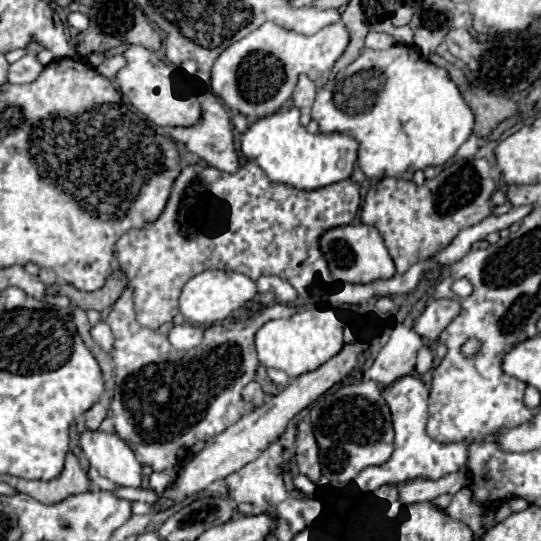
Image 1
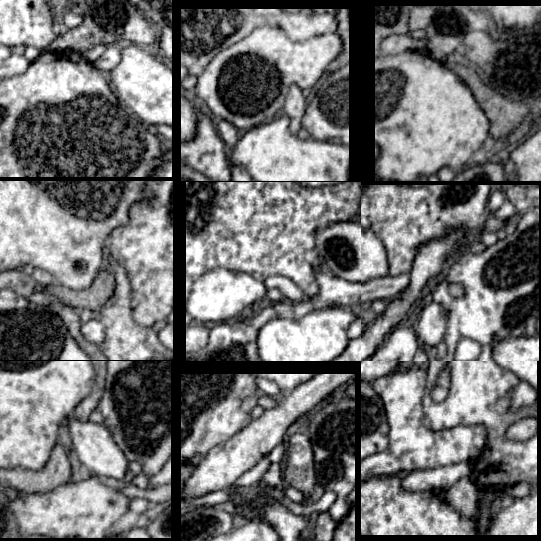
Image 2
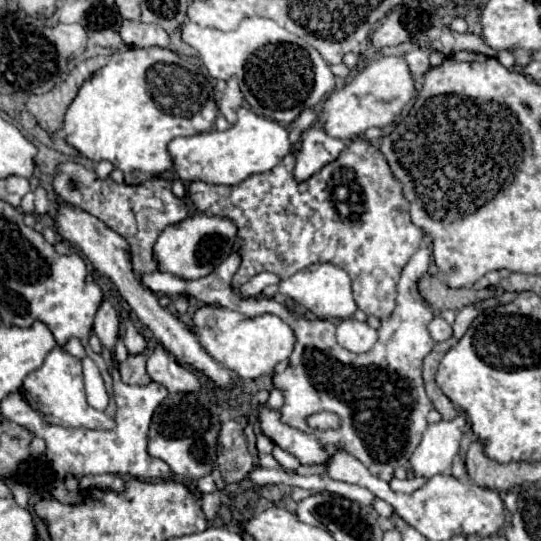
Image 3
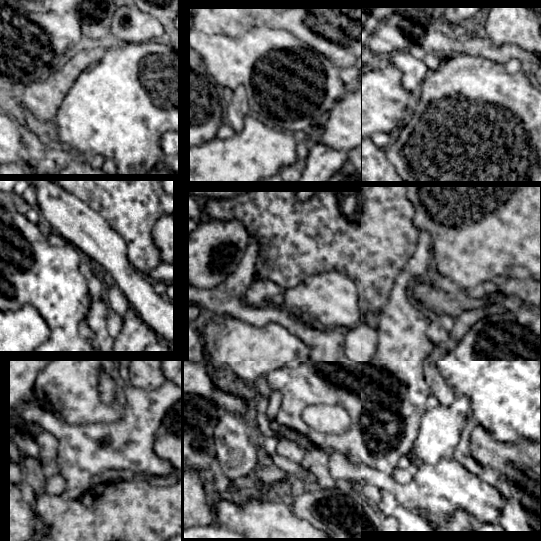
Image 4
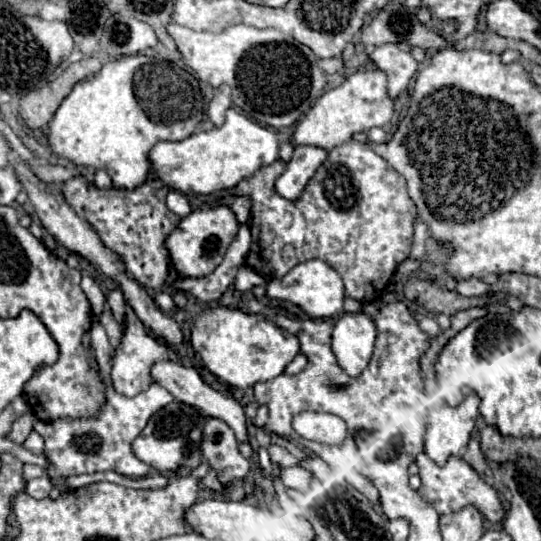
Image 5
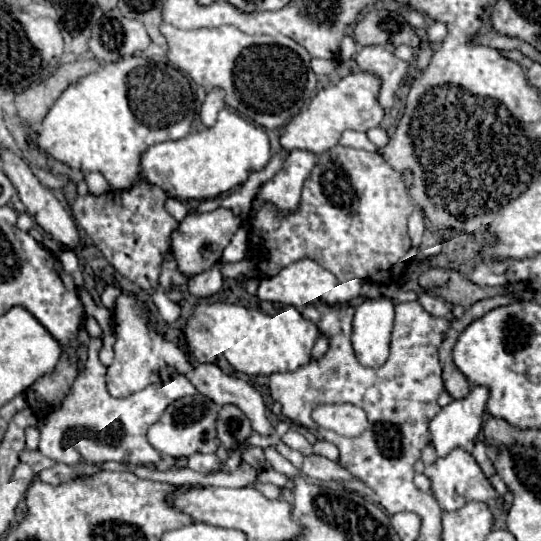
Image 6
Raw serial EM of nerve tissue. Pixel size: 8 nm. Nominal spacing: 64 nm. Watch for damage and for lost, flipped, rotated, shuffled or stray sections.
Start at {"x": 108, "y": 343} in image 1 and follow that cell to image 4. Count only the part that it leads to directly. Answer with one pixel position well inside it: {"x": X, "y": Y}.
{"x": 436, "y": 332}

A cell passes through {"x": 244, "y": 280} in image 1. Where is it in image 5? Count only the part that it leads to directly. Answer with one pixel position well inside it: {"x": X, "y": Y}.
{"x": 318, "y": 290}

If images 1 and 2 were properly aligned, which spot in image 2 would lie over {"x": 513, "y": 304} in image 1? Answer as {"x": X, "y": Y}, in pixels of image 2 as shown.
{"x": 510, "y": 308}

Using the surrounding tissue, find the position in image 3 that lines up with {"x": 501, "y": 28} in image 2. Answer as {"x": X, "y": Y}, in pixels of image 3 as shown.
{"x": 52, "y": 23}

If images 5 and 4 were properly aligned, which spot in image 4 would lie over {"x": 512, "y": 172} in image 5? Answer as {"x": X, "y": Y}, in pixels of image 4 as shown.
{"x": 519, "y": 175}

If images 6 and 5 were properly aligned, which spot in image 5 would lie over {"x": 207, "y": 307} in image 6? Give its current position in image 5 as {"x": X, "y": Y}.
{"x": 212, "y": 305}

